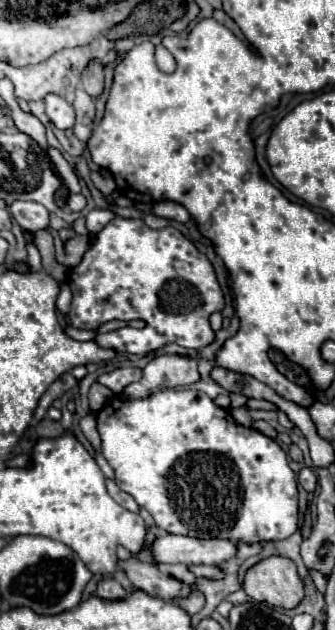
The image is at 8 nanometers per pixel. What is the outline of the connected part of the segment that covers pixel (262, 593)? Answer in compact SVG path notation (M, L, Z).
M267 557L249 567L245 581L245 593L259 601L277 607L293 609L303 599L303 581L299 579L297 567L289 557Z

